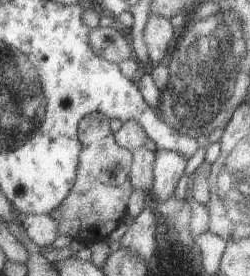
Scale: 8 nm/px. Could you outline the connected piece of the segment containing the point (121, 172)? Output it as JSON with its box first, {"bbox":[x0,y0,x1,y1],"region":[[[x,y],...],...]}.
{"bbox":[49,113,133,245],"region":[[[94,113],[81,122],[82,152],[79,157],[77,179],[58,209],[49,215],[59,223],[59,235],[69,235],[87,245],[107,240],[127,211],[127,201],[133,193],[131,187],[132,152],[119,146],[110,129],[110,119]]]}

